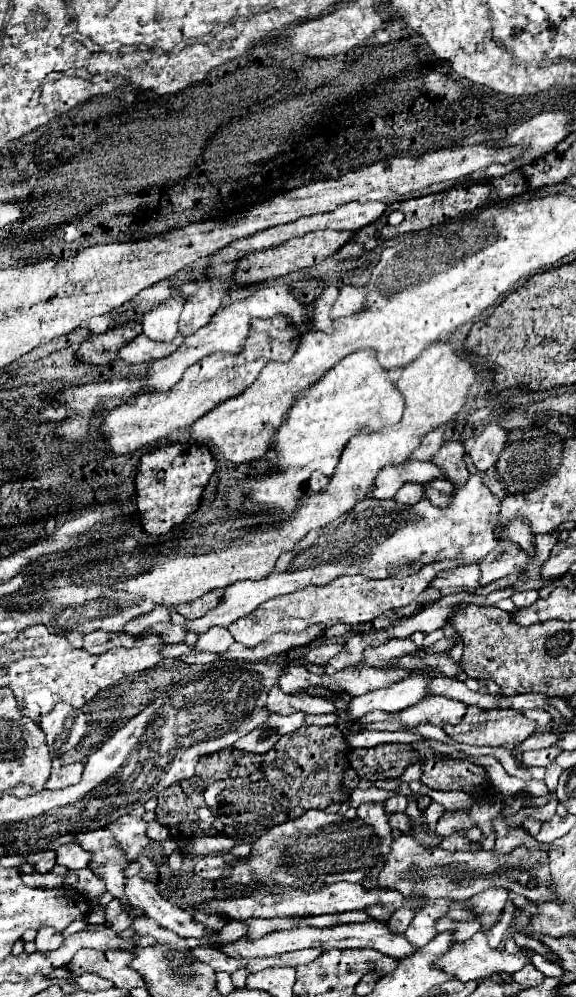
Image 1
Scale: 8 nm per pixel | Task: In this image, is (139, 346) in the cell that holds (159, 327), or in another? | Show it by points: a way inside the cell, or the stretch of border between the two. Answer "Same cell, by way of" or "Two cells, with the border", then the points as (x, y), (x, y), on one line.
Two cells, with the border (143, 332), (144, 335), (147, 335), (151, 340), (157, 342), (164, 342), (167, 344), (170, 344), (178, 336), (179, 332)

